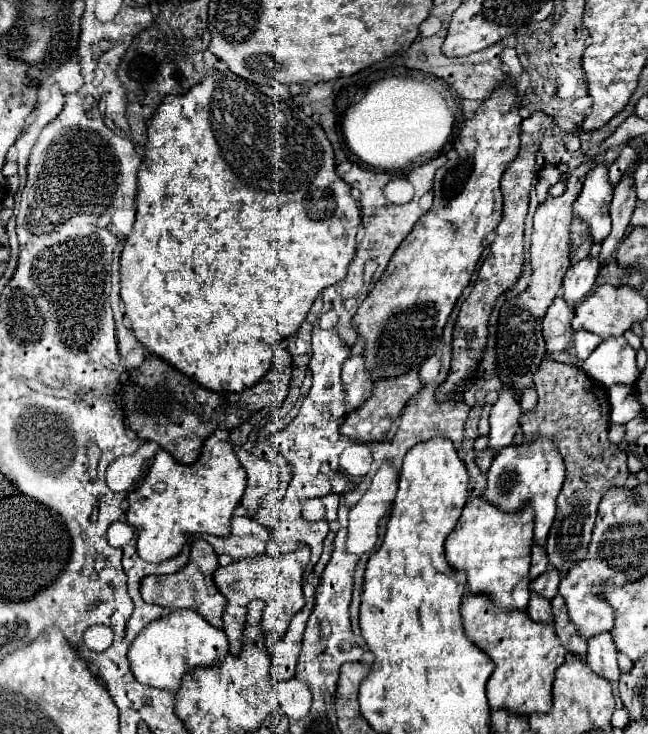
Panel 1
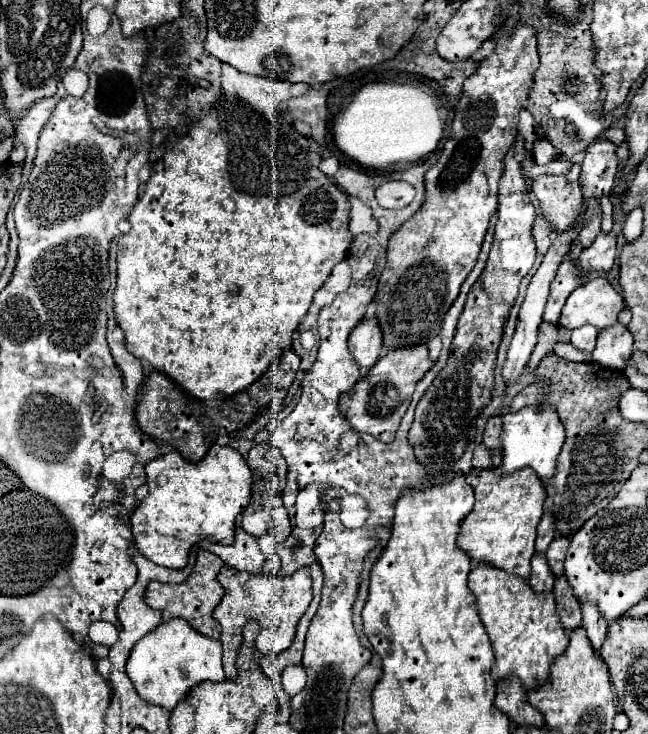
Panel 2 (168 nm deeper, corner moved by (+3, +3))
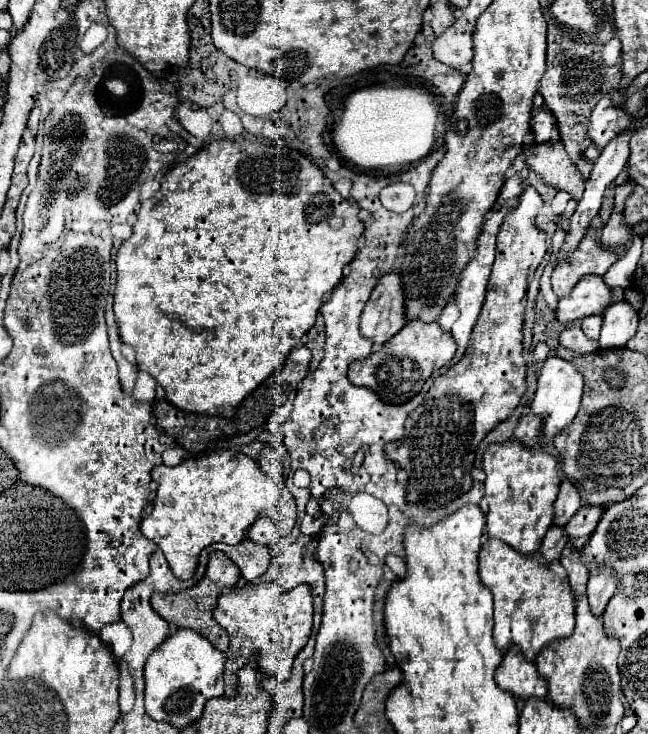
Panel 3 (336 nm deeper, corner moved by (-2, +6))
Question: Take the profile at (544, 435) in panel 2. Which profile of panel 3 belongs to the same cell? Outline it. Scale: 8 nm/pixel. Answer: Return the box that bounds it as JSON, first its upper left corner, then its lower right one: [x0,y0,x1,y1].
[531,354,583,442]

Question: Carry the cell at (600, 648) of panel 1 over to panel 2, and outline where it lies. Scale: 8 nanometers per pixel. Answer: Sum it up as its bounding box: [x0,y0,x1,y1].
[582,605,608,651]

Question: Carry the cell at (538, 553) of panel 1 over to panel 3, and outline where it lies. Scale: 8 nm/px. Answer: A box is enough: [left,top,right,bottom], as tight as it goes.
[555,478,581,526]

